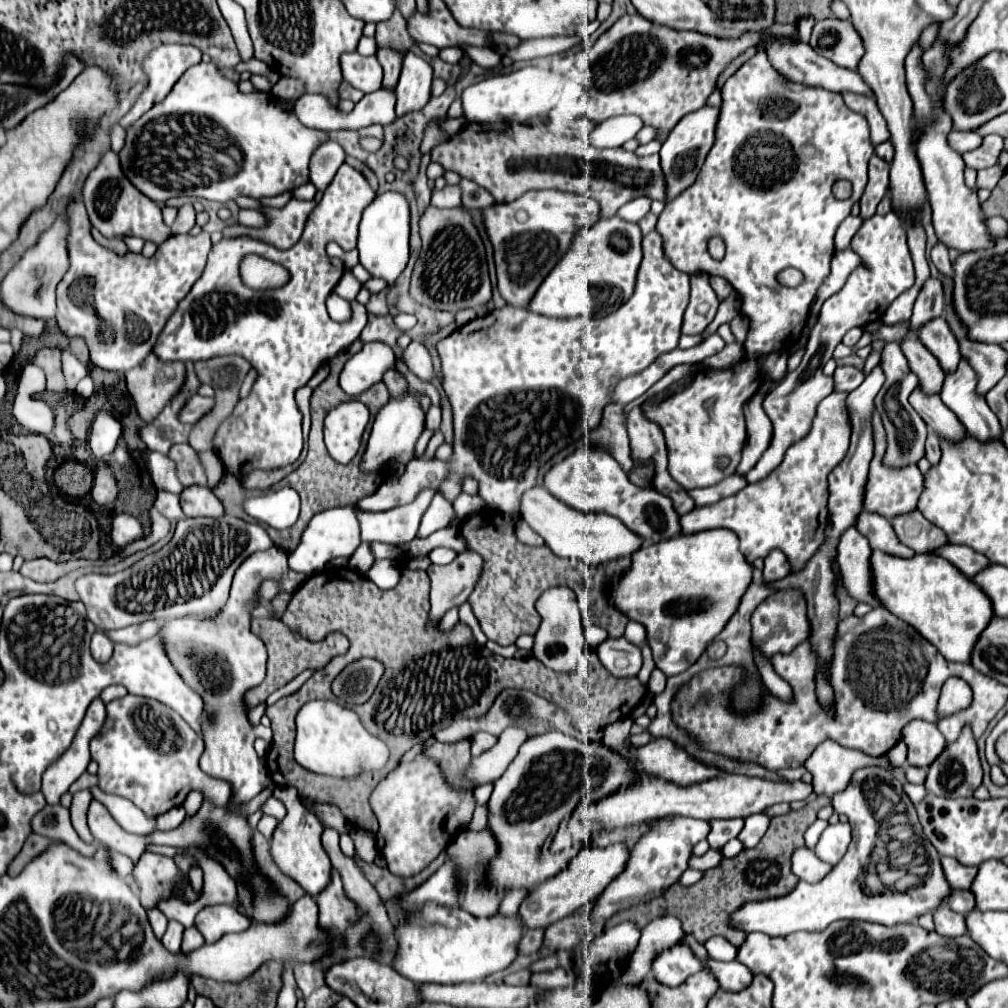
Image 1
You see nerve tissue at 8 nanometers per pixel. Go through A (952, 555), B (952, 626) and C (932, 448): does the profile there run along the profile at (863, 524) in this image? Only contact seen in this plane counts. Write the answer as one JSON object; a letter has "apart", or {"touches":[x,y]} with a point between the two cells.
{"A":"apart","B":{"touches":[892,554]},"C":"apart"}

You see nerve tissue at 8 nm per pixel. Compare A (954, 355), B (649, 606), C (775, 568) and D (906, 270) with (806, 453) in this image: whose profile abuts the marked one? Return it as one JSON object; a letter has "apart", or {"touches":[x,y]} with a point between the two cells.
{"A":"apart","B":{"touches":[728,529]},"C":{"touches":[784,557]},"D":{"touches":[793,443]}}

